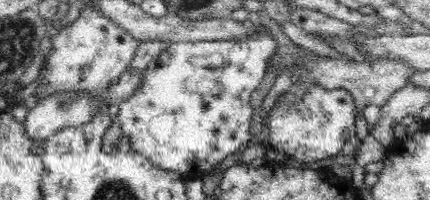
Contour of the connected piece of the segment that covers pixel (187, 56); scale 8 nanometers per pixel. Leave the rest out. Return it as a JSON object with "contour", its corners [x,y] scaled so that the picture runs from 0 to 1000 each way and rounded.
{"contour":[[[593,95],[593,165],[537,205],[412,210],[374,255],[337,345],[328,435],[300,500],[277,525],[274,580],[237,695],[244,760],[267,755],[281,685],[298,685],[302,735],[347,790],[356,825],[409,855],[430,895],[470,890],[484,855],[514,825],[533,775],[579,725],[584,675],[584,465],[612,405],[616,350],[644,210],[626,155]]]}

